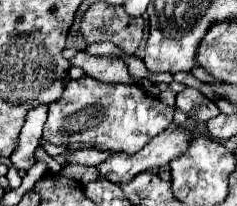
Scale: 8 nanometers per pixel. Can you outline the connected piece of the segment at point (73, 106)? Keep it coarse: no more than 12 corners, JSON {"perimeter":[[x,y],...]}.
{"perimeter":[[70,81],[44,139],[138,153],[174,107],[138,85]]}

